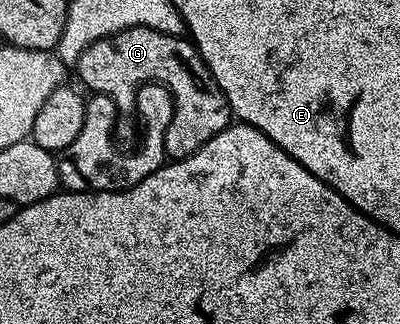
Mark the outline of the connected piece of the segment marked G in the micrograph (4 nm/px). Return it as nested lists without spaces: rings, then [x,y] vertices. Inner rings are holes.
[[[150,27],[127,29],[90,43],[76,61],[74,72],[88,91],[113,99],[121,99],[128,91],[135,92],[142,83],[166,86],[172,92],[172,118],[170,127],[166,127],[164,151],[172,159],[194,155],[233,120],[226,95],[187,36],[166,35]]]

